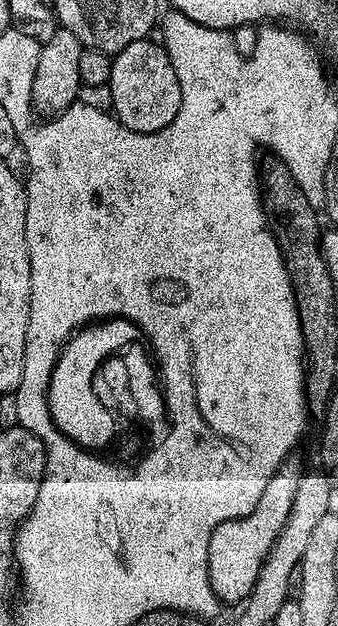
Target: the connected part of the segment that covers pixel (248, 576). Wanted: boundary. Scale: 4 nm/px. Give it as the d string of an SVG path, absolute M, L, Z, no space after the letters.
M288 457L274 471L251 513L246 514L244 518L218 523L210 534L207 561L209 584L212 585L212 591L216 593L219 602L238 605L245 602L250 595L263 561L269 555L280 529L287 523L301 476L299 463L294 457Z

